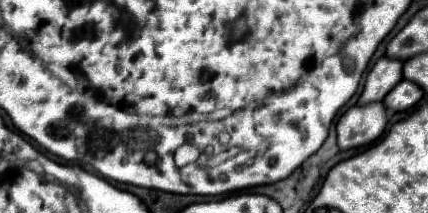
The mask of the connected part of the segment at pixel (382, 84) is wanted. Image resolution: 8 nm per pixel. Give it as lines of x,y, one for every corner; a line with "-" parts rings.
379,57
377,63
367,73
365,89
359,103
381,101
387,95
387,91
391,91
391,87
399,83
399,79
403,79
403,61
391,57

